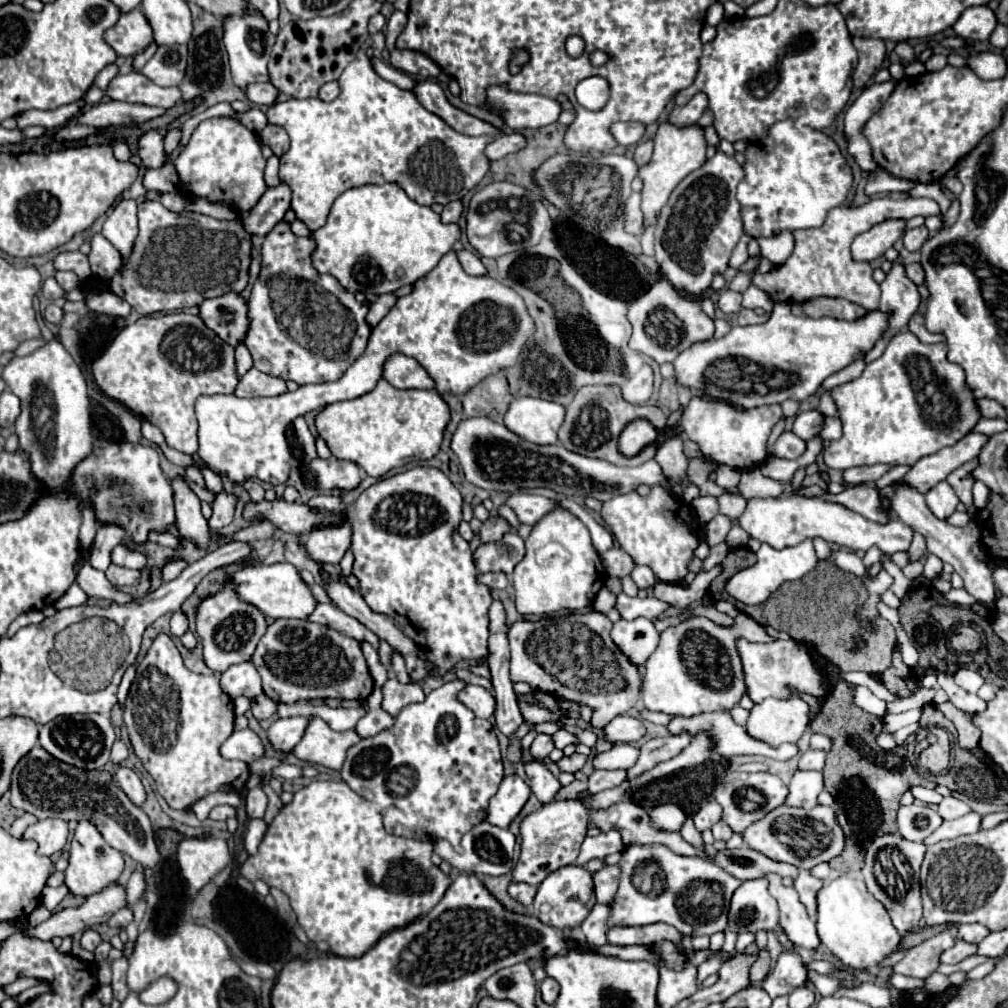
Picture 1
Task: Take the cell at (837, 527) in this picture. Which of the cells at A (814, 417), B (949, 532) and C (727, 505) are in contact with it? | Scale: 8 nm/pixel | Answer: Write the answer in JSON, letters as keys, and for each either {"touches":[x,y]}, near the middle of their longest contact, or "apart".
{"A":"apart","B":{"touches":[904,523]},"C":{"touches":[744,510]}}

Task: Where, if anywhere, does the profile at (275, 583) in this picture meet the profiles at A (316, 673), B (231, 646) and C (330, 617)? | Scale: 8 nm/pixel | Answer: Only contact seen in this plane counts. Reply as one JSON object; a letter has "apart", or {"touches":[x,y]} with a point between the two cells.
{"A":{"touches":[290,617]},"B":{"touches":[244,600]},"C":{"touches":[312,610]}}

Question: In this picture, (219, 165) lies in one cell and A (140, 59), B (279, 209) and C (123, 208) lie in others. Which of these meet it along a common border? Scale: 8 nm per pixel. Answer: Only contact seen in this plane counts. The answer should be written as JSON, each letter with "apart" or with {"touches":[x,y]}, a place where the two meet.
{"A":"apart","B":{"touches":[258,199]},"C":"apart"}

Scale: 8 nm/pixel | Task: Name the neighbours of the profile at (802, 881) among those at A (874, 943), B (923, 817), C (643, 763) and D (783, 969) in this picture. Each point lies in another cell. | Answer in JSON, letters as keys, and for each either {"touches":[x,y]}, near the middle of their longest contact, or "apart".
{"A":{"touches":[816,900]},"B":"apart","C":"apart","D":"apart"}

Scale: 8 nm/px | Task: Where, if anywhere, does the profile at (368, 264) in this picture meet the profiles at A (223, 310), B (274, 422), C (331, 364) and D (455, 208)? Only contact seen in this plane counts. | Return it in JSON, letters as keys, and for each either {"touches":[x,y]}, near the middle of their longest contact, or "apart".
{"A":"apart","B":{"touches":[434,267]},"C":{"touches":[326,274]},"D":{"touches":[445,223]}}

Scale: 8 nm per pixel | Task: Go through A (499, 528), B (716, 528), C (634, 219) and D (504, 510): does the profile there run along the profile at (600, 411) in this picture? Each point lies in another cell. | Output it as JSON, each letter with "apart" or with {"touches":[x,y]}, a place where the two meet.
{"A":"apart","B":"apart","C":"apart","D":"apart"}

